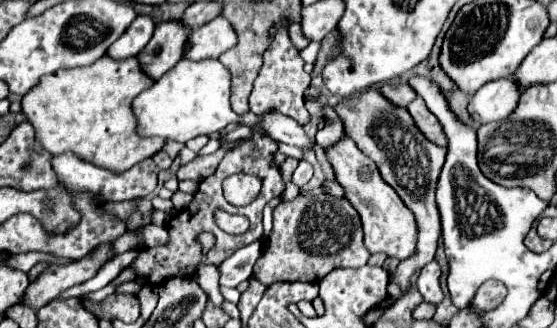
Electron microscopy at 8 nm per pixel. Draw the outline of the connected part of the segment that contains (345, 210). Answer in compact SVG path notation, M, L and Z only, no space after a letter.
M296 196L274 210L274 226L262 244L262 254L254 266L252 278L270 286L274 282L318 282L338 266L360 268L370 252L362 242L362 224L354 206L346 198Z

